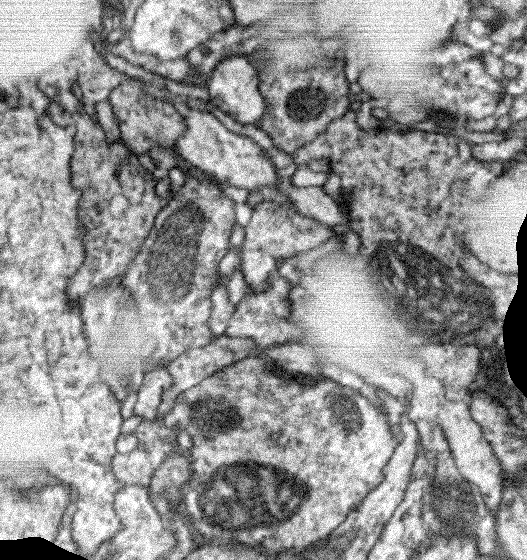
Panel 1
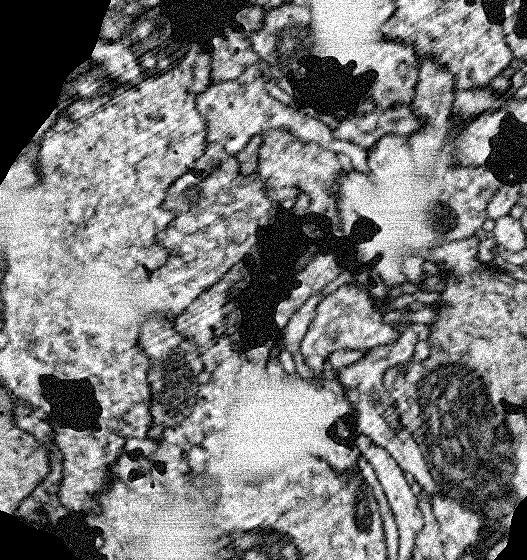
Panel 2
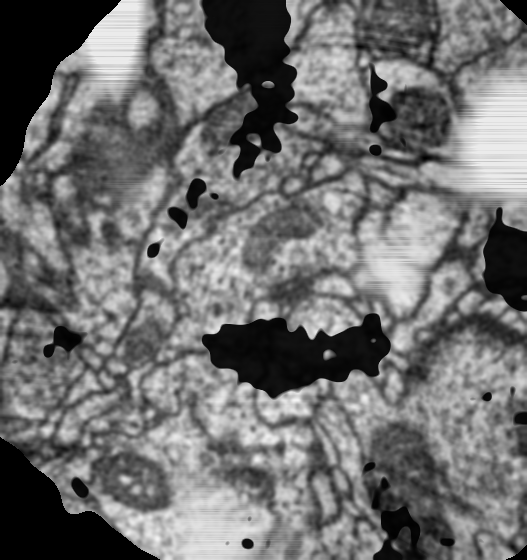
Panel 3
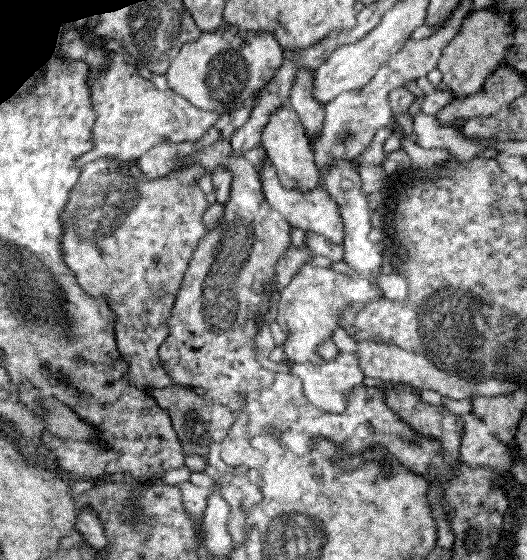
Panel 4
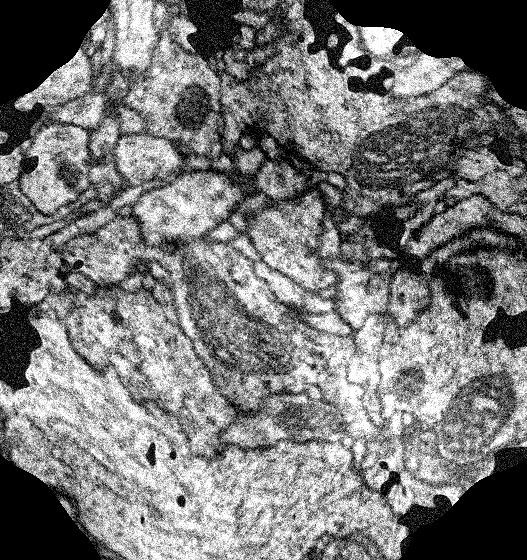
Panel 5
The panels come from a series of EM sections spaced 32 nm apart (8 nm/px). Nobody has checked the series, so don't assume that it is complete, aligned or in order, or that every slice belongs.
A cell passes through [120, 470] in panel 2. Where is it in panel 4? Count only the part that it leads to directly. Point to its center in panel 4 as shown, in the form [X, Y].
[195, 497]

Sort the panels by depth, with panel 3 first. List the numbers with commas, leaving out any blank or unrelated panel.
3, 4, 2, 5, 1

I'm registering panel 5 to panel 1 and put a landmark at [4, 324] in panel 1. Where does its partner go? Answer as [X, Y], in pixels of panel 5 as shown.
[183, 515]

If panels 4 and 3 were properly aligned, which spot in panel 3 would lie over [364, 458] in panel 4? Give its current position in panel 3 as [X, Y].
[253, 472]

